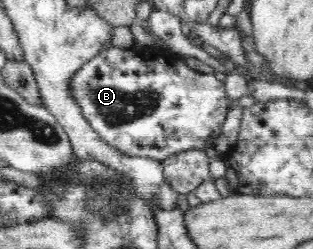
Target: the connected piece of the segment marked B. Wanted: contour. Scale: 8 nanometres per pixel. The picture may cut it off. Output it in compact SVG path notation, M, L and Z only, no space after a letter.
M110 47L94 56L90 62L86 62L85 66L82 66L78 70L78 74L72 78L72 95L76 97L78 106L81 107L84 118L90 123L90 126L100 135L102 140L106 141L108 145L118 148L120 152L126 152L126 155L137 157L148 157L155 161L164 160L168 155L178 154L184 152L189 148L204 149L209 143L221 136L222 124L226 118L228 112L228 101L226 101L226 90L224 89L224 82L218 81L213 74L200 73L193 69L190 69L182 57L177 57L167 49L151 48L130 48L121 49L116 47Z

